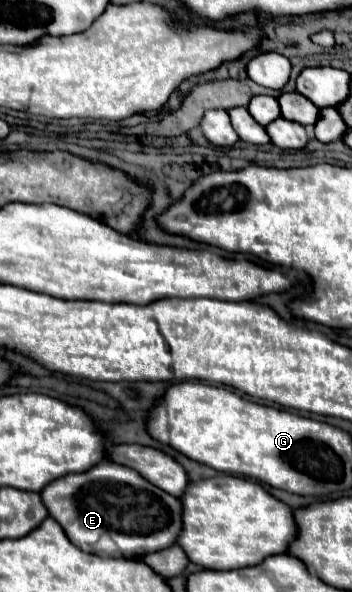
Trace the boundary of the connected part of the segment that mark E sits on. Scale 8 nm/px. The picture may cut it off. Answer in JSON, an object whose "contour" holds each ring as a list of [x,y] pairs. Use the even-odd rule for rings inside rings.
{"contour":[[[104,460],[88,472],[62,476],[62,480],[50,482],[40,492],[48,514],[58,520],[70,542],[80,550],[92,554],[100,550],[116,558],[138,558],[176,542],[182,528],[180,500],[130,470],[132,468]],[[106,548],[112,550],[106,552]]]}

